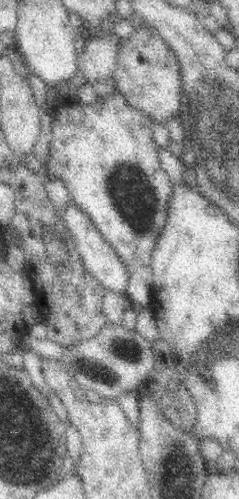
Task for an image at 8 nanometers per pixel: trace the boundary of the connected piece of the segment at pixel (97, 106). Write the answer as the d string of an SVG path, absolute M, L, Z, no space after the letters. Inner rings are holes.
M117 89L112 96L99 99L96 98L89 104L82 103L80 101L60 102L53 108L53 120L52 120L52 135L53 140L50 146L50 153L47 159L49 163L49 175L51 180L60 179L66 188L68 189L71 201L80 207L88 215L88 218L92 221L92 224L96 226L98 232L104 238L104 241L110 245L110 248L120 257L122 264L128 270L128 283L126 283L126 296L132 301L135 307L148 308L151 305L151 299L153 296L153 271L151 267L152 255L154 255L154 249L156 249L157 239L160 233L166 229L166 223L168 223L168 207L171 207L170 203L172 197L174 197L174 185L169 181L166 170L162 167L159 147L153 138L153 121L148 116L142 114L142 112L134 109L126 100L125 97Z

